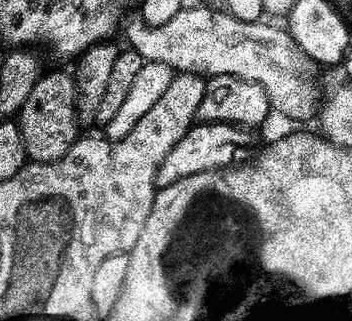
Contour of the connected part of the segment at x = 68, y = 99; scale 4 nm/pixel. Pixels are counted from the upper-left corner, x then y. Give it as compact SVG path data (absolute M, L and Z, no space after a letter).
M63 70L56 74L44 73L37 80L37 84L33 84L33 92L29 92L25 104L21 104L17 121L30 161L52 162L65 156L65 152L69 152L69 148L81 134L81 126L75 115L74 77Z

